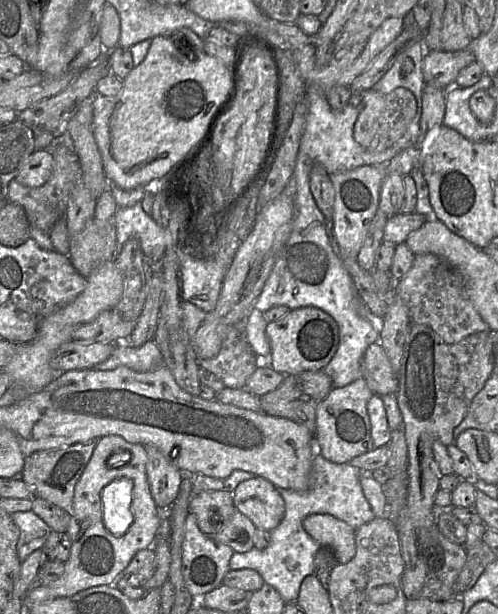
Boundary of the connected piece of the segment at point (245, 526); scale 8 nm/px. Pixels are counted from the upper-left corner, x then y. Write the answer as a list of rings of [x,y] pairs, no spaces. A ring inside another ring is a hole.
[[[235,510],[228,520],[218,522],[218,531],[208,535],[215,541],[226,544],[236,553],[245,553],[253,549],[256,527],[240,511]]]

